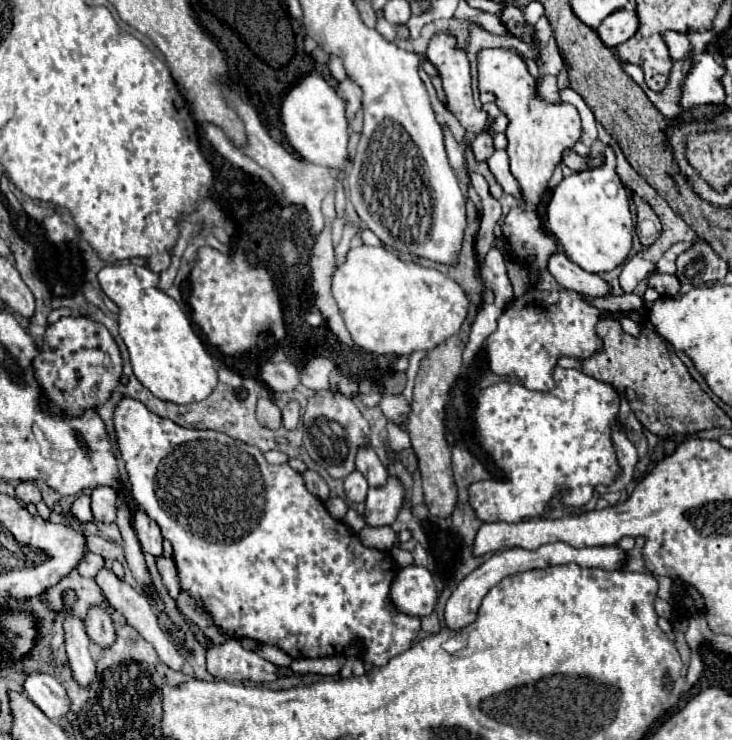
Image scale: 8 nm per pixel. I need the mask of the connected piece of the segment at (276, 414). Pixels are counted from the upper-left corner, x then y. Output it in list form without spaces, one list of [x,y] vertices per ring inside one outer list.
[[[268,397],[258,399],[256,417],[258,417],[258,423],[262,423],[264,427],[270,427],[270,429],[278,429],[282,425],[282,413],[276,407],[276,403]]]

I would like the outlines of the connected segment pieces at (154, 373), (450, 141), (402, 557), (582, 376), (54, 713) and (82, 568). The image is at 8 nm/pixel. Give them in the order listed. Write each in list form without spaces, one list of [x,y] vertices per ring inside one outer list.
[[[116,263],[116,265],[106,265],[98,273],[98,281],[100,281],[102,291],[120,309],[120,313],[118,313],[118,333],[128,347],[132,371],[138,377],[138,381],[162,401],[172,401],[172,403],[184,405],[184,403],[196,403],[196,401],[206,399],[212,393],[212,389],[216,387],[216,361],[204,347],[200,337],[194,333],[192,323],[186,317],[186,313],[180,309],[180,305],[172,297],[168,297],[166,293],[162,293],[158,289],[160,275],[150,271],[144,265]]]
[[[444,127],[444,139],[446,139],[446,151],[448,151],[448,161],[452,165],[452,169],[456,171],[458,179],[462,181],[462,185],[468,189],[470,187],[470,177],[468,177],[468,169],[466,169],[466,161],[464,161],[464,153],[462,147],[454,141],[452,133],[448,127]]]
[[[394,547],[394,549],[390,551],[390,555],[392,555],[392,559],[394,559],[394,563],[396,563],[398,567],[408,567],[408,565],[412,565],[412,563],[414,563],[414,559],[412,559],[412,553],[410,553],[410,551],[404,551],[404,549]]]
[[[556,367],[554,371],[554,381],[556,381],[556,387],[554,391],[548,391],[548,393],[542,393],[542,391],[530,391],[526,389],[522,383],[498,383],[498,385],[492,385],[484,391],[480,391],[478,395],[478,407],[476,407],[476,427],[478,427],[478,435],[480,435],[480,443],[482,447],[492,455],[492,459],[496,461],[496,465],[504,471],[506,479],[504,481],[480,481],[480,483],[472,483],[468,493],[470,493],[470,503],[478,515],[478,519],[490,523],[490,521],[522,521],[522,519],[530,519],[530,517],[540,517],[544,513],[548,513],[548,501],[562,489],[566,487],[568,493],[562,497],[562,503],[566,507],[582,507],[586,505],[590,499],[592,499],[592,491],[596,485],[612,485],[618,475],[620,475],[620,463],[618,463],[618,457],[616,457],[616,451],[614,451],[614,445],[612,445],[612,425],[616,421],[616,415],[618,415],[618,407],[620,407],[620,399],[618,399],[618,393],[604,381],[598,381],[578,369],[562,369],[562,367]]]
[[[38,673],[28,675],[24,683],[24,691],[28,699],[42,709],[42,713],[54,721],[60,721],[70,711],[70,697],[66,689],[50,675]]]
[[[86,553],[84,559],[78,563],[78,573],[82,577],[96,577],[96,573],[104,567],[104,557],[94,555],[94,553]]]

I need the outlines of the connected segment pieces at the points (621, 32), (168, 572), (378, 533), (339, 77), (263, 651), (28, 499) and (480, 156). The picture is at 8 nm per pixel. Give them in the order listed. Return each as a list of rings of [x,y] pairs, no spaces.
[[[620,9],[612,15],[608,15],[600,27],[596,29],[600,39],[610,47],[618,47],[620,43],[628,41],[636,31],[638,31],[638,17],[634,11],[626,11],[626,9]]]
[[[160,557],[158,559],[158,571],[160,571],[160,577],[170,593],[170,597],[178,597],[180,593],[180,583],[178,583],[178,571],[174,567],[174,561],[172,559],[166,559],[166,557]]]
[[[364,527],[358,535],[366,547],[374,547],[378,551],[390,551],[396,543],[396,533],[392,527]]]
[[[330,55],[328,67],[330,67],[330,73],[332,73],[332,77],[334,77],[336,81],[344,81],[344,79],[346,79],[346,69],[344,69],[342,59],[338,59],[336,55]]]
[[[262,645],[262,647],[260,647],[260,651],[258,651],[258,655],[260,655],[260,657],[264,657],[266,661],[270,661],[270,663],[278,665],[278,667],[288,667],[288,665],[292,663],[292,657],[290,657],[290,655],[286,655],[282,649],[274,647],[274,645]]]
[[[32,481],[18,483],[18,485],[16,485],[16,495],[18,495],[18,499],[22,499],[24,503],[34,503],[34,505],[36,505],[38,501],[42,501],[41,493]]]
[[[480,133],[480,135],[472,141],[472,151],[474,151],[474,155],[476,155],[478,161],[486,161],[486,159],[494,153],[492,135],[490,135],[490,133]]]

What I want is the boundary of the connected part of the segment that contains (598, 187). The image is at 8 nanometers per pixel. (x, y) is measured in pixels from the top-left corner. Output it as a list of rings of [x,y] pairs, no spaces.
[[[612,151],[604,167],[564,177],[546,207],[546,227],[558,239],[564,253],[588,273],[606,273],[626,261],[632,249],[634,221],[630,199],[614,169]]]

